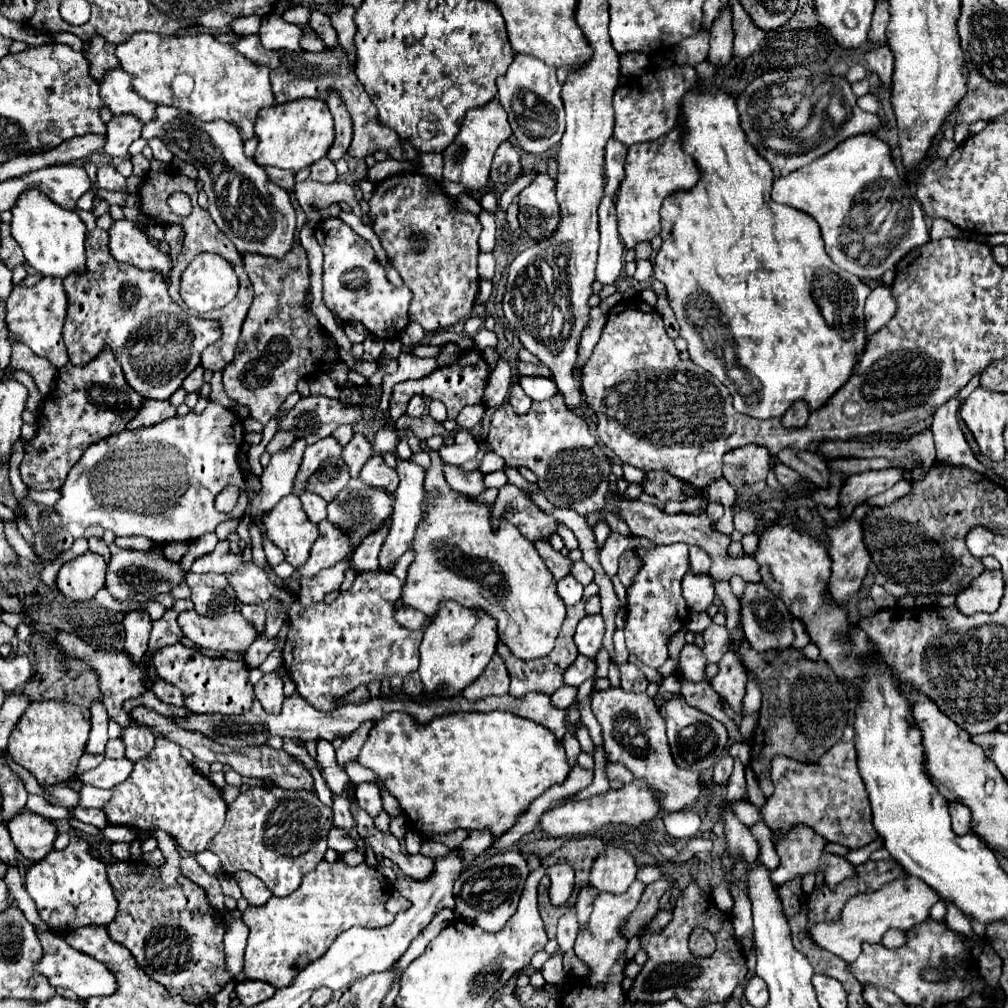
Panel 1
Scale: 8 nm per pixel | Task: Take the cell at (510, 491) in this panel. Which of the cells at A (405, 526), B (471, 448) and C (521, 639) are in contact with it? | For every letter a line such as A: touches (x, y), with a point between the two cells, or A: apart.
A: apart
B: apart
C: touches (510, 523)

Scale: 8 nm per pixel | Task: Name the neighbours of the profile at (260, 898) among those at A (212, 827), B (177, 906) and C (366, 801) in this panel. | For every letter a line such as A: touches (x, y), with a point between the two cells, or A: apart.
A: apart
B: apart
C: apart

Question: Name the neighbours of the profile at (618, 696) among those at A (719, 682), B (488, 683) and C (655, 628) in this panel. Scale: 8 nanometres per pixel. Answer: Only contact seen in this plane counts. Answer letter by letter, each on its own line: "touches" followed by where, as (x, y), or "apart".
A: apart
B: apart
C: apart

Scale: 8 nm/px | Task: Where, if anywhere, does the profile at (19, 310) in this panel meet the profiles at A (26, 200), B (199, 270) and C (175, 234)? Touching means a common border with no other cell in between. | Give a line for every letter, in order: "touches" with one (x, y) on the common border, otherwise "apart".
A: touches (52, 275)
B: apart
C: apart

